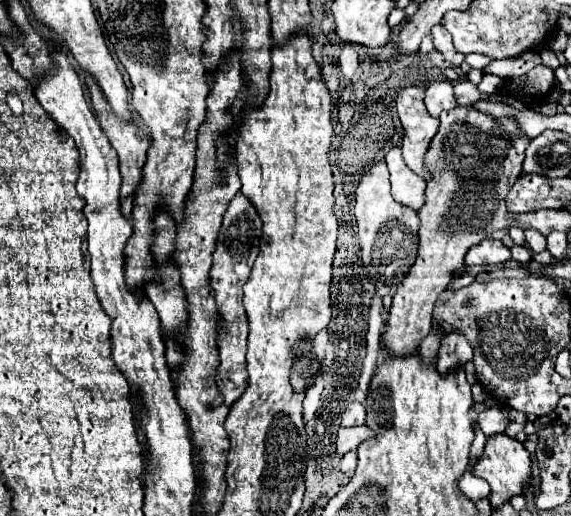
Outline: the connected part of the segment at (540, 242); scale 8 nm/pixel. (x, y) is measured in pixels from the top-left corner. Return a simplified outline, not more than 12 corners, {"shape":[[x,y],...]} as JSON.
{"shape":[[524,231],[524,239],[532,251],[540,253],[546,249],[546,235]]}

